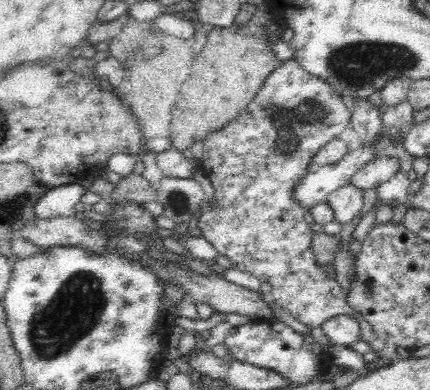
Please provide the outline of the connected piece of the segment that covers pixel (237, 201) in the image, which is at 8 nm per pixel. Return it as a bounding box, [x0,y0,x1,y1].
[198,58,356,328]

